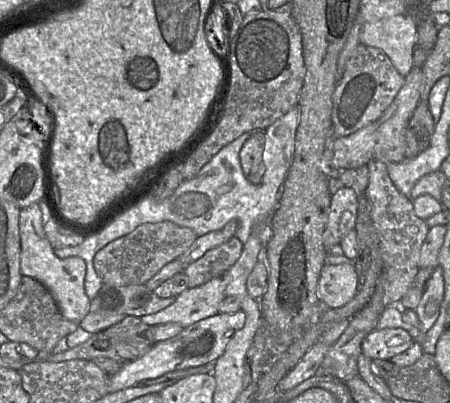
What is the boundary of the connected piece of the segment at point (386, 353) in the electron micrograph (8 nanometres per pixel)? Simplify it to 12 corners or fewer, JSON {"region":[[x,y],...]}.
{"region":[[402,328],[375,329],[362,342],[372,360],[390,360],[414,342]]}

